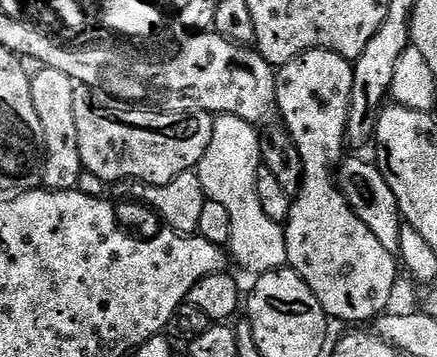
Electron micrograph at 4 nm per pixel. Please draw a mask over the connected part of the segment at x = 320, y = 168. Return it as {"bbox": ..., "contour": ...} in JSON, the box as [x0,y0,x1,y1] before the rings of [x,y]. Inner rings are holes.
{"bbox":[276,50,398,324],"contour":[[[308,50],[287,62],[285,66],[279,67],[276,76],[276,105],[282,115],[282,125],[290,132],[298,148],[298,156],[302,156],[304,169],[300,191],[292,198],[290,216],[283,223],[283,228],[288,266],[308,285],[310,292],[318,296],[318,304],[322,304],[329,319],[368,324],[389,309],[388,301],[396,290],[398,258],[382,248],[370,228],[351,210],[350,204],[337,186],[337,167],[346,154],[344,150],[346,151],[352,68],[353,63],[349,59],[340,54],[331,54],[328,50]]]}

